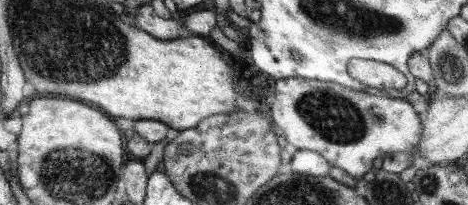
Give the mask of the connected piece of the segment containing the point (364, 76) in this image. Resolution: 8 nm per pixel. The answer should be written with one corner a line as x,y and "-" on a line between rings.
352,58
347,63
347,70
351,78
375,92
403,89
406,84
406,79
397,68
383,62

